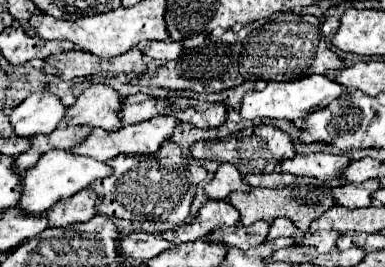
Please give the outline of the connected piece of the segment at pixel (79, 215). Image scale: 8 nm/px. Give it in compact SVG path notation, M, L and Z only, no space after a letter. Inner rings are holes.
M85 188L81 192L77 192L71 198L63 198L59 200L53 208L49 208L45 212L49 226L57 226L57 228L67 228L75 222L85 222L91 220L93 214L97 214L95 208L95 192L91 188Z

